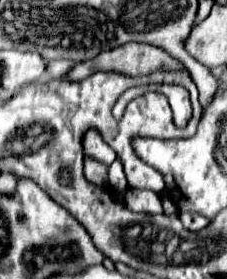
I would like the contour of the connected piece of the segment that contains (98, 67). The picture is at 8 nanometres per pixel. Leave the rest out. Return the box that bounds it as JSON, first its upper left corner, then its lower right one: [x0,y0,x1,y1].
[67,43,183,81]

